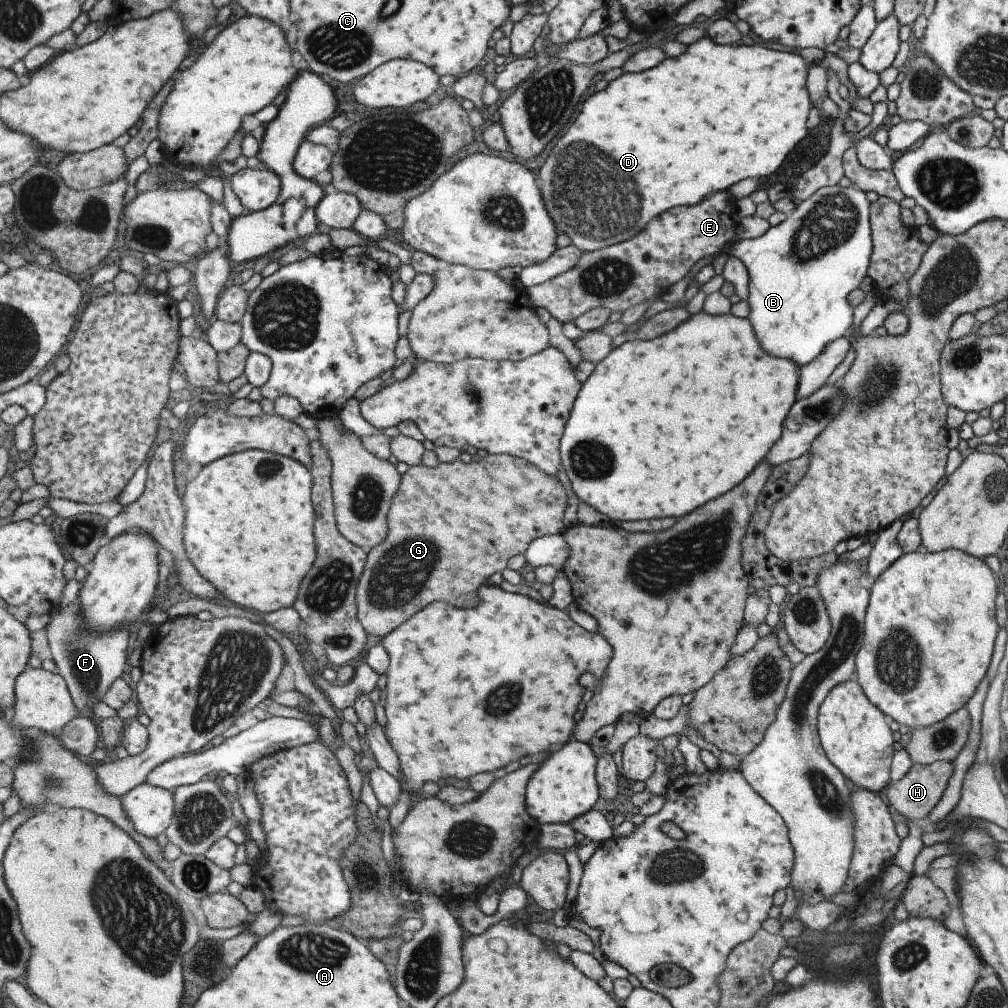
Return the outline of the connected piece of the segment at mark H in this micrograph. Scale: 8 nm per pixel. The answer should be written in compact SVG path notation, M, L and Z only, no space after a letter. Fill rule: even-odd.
M953 760L935 761L928 765L913 763L901 779L887 784L884 795L887 798L886 804L906 820L923 818L939 802L953 770Z

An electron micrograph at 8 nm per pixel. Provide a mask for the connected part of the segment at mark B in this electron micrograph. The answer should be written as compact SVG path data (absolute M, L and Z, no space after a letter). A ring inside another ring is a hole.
M839 185L825 188L821 187L815 190L809 198L801 202L795 202L790 206L790 210L786 213L785 220L775 226L770 226L761 236L752 239L739 239L731 246L729 255L738 258L743 263L743 266L745 266L748 274L748 298L746 301L748 302L749 312L746 318L752 326L755 338L767 354L782 359L789 359L800 368L803 365L807 365L808 362L813 361L815 357L818 357L821 354L821 349L824 349L825 345L850 332L849 325L851 324L851 318L853 318L851 315L851 309L853 307L849 306L847 296L853 289L857 289L857 285L866 275L869 257L872 251L868 217L869 205L870 202L867 201L865 193L855 187L840 187Z

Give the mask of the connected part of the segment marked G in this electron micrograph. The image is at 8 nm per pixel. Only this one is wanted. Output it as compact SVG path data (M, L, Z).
M489 453L483 458L473 457L468 463L462 462L457 458L452 463L440 463L436 467L409 466L408 470L403 474L403 482L396 492L392 502L392 509L388 514L388 537L380 545L377 545L375 549L369 550L368 561L360 578L356 597L358 600L358 617L365 630L371 635L384 638L434 602L443 601L461 609L477 607L480 603L479 589L485 585L485 578L489 578L495 572L501 572L501 570L508 568L508 562L517 555L524 555L535 539L549 535L559 535L565 531L563 516L567 512L567 504L569 504L569 496L567 496L567 490L565 490L563 482L521 457L513 457L508 454L492 455Z

